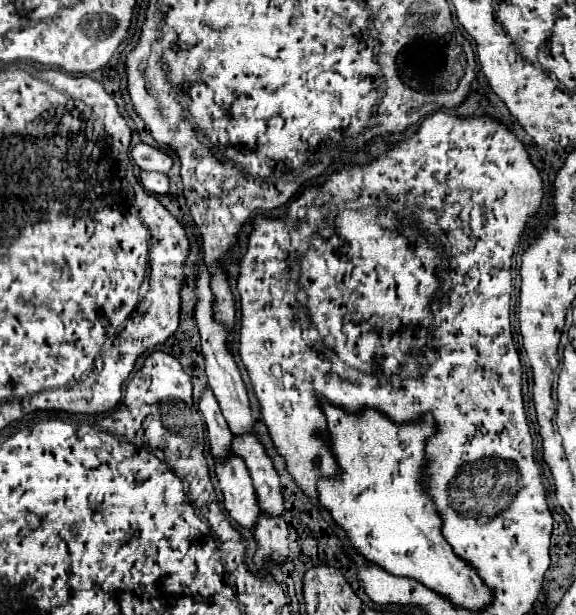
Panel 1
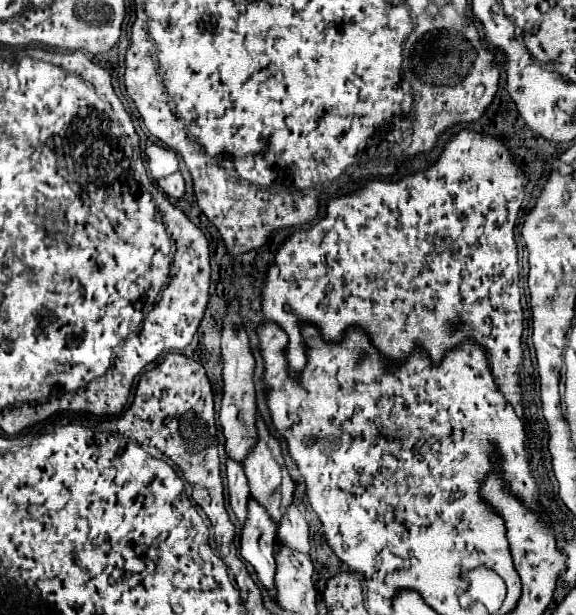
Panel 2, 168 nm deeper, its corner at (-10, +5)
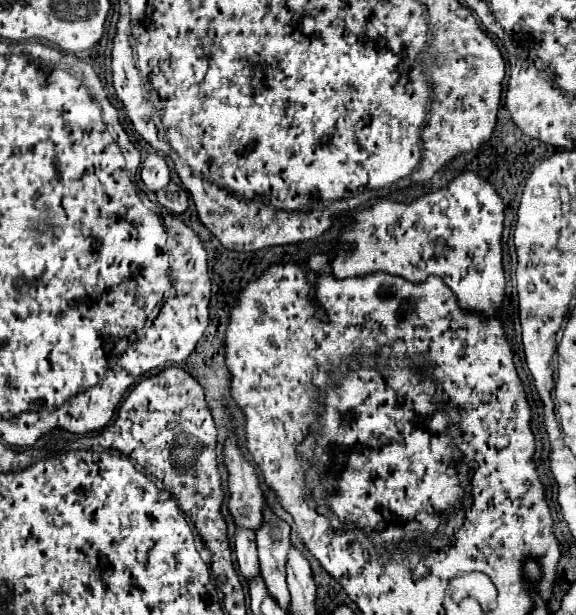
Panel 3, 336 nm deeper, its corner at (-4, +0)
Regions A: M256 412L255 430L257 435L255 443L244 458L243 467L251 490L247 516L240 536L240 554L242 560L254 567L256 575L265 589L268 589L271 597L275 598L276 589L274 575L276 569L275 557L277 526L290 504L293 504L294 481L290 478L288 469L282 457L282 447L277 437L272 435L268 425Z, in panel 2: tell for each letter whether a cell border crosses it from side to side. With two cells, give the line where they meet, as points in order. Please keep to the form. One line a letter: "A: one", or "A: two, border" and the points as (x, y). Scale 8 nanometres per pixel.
A: two, border (251, 496), (266, 511), (275, 524)

